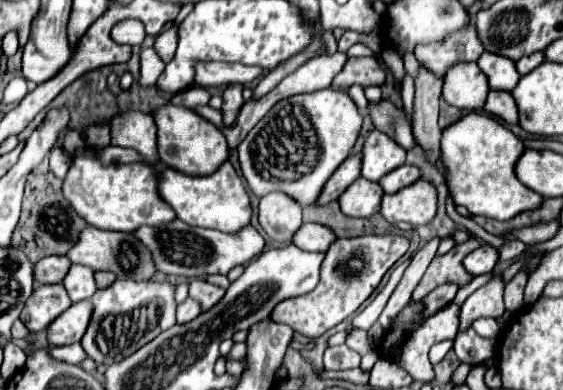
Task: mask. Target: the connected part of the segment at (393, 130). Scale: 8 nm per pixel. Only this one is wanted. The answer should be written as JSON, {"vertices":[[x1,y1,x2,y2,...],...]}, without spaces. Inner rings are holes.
{"vertices":[[382,100,380,104,370,104,368,110,376,130,396,140,396,144,400,144,404,150,412,150,416,146,410,120,406,120,406,112,402,108,396,108,392,102]]}

